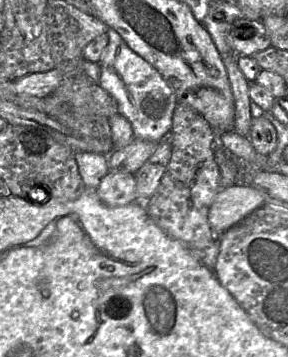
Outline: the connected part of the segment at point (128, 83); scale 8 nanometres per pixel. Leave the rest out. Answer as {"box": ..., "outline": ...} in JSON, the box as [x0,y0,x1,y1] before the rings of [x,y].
{"box":[99,28,177,142],"outline":[[[112,28],[107,31],[108,45],[99,62],[99,85],[118,104],[118,112],[131,124],[134,139],[159,142],[171,132],[177,98],[173,88],[162,75],[141,56],[135,53]]]}

